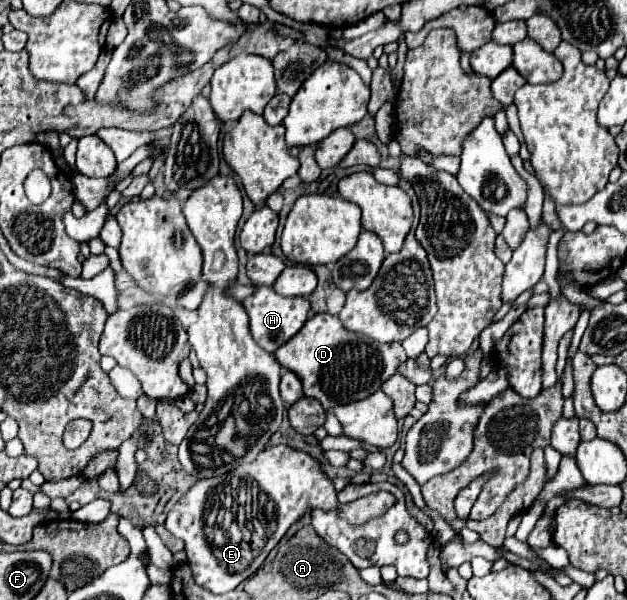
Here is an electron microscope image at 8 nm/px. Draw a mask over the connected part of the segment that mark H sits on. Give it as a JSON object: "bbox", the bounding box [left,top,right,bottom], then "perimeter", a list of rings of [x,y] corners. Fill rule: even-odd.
{"bbox":[243,287,309,353],"perimeter":[[[255,287],[255,291],[245,297],[243,307],[249,315],[249,331],[253,339],[269,353],[275,353],[281,345],[285,345],[307,321],[309,301],[303,297],[283,297],[273,291],[273,287]]]}

